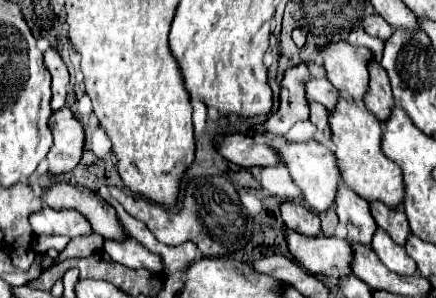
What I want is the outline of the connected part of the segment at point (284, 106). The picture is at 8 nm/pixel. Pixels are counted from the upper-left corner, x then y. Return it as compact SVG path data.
M301 63L285 71L281 81L281 107L273 117L267 119L265 131L275 135L287 135L287 131L297 123L309 117L309 99L305 97L305 81L311 77L311 67Z

